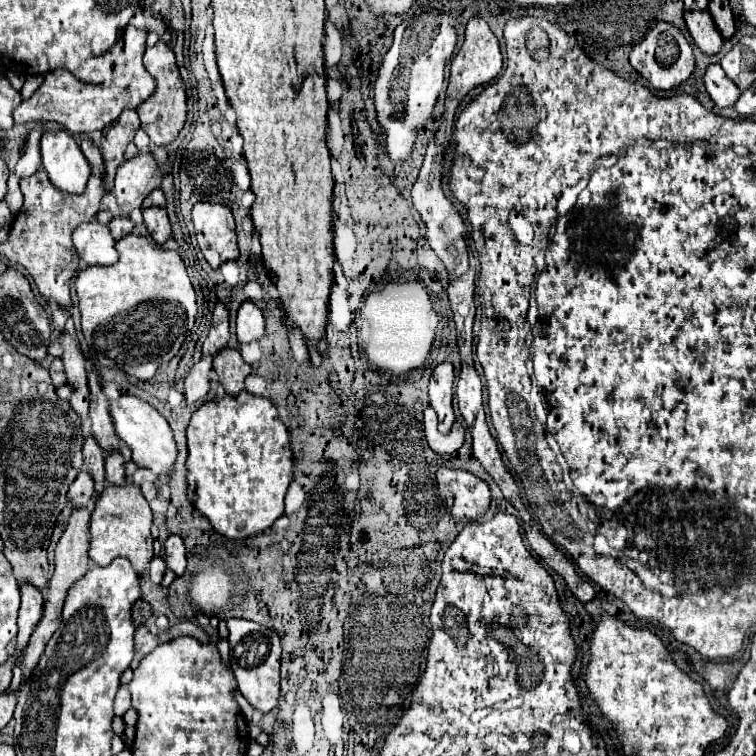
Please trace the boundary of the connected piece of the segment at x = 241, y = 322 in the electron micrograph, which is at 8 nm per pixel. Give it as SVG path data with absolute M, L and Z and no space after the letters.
M244 301L238 309L238 321L236 321L236 335L240 343L250 343L258 341L264 335L264 315L262 311L252 303Z

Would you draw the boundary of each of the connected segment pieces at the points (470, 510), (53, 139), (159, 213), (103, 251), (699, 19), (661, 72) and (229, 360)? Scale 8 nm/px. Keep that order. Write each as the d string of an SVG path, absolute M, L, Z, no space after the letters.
M440 467L436 471L436 483L450 515L456 519L476 521L486 513L492 501L488 485L468 471Z
M46 131L40 139L42 165L54 187L66 193L82 193L90 177L90 165L78 141L66 131Z
M150 207L144 211L144 223L146 223L146 229L150 233L150 237L162 245L170 239L172 231L170 231L170 221L168 221L168 215L166 215L166 209L162 207Z
M96 219L78 225L72 239L78 257L86 265L114 265L118 261L116 239L110 235L108 227L100 225Z
M686 11L686 25L688 25L688 31L694 39L694 43L698 45L698 49L706 55L716 55L720 49L722 49L722 35L720 31L716 29L712 17L708 11Z
M658 23L644 41L632 47L630 51L630 65L648 79L656 89L674 89L682 85L694 73L694 53L682 31L670 23Z
M228 347L222 349L218 355L214 355L212 367L218 373L218 379L228 395L238 395L244 389L244 379L252 371L252 367L244 363L240 351Z

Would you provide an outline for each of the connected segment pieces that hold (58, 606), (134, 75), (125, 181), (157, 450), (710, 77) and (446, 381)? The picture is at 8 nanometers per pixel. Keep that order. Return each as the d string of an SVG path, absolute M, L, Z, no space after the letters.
M74 509L72 511L72 517L64 529L64 535L60 537L58 545L56 545L56 569L54 569L54 575L50 577L50 583L46 587L46 597L44 597L44 613L42 613L42 619L40 623L36 625L36 629L32 631L30 635L30 641L24 649L24 677L30 675L28 671L34 669L34 663L38 663L38 659L42 657L42 651L50 639L50 635L56 631L58 623L60 623L60 615L62 615L62 605L64 605L64 599L68 595L68 589L74 585L74 581L78 581L86 571L88 571L88 545L90 545L90 539L88 539L88 525L90 525L90 511L86 509Z
M132 25L124 31L124 53L118 57L114 65L112 79L100 85L90 85L78 81L70 71L66 69L54 69L46 75L44 83L38 87L38 91L28 99L22 101L12 117L14 123L30 123L30 121L56 121L64 125L70 133L92 133L98 129L108 127L114 123L120 113L128 109L136 109L140 103L144 103L156 89L156 83L152 75L142 65L142 55L146 51L146 29L136 29Z
M138 153L132 159L126 159L116 171L114 193L118 205L130 213L132 209L140 209L142 201L160 187L162 169L154 161L150 153Z
M122 393L116 401L110 401L110 415L112 415L116 435L132 451L132 461L138 467L152 469L156 477L168 477L176 461L176 455L178 455L168 421L150 403L146 403L144 399L136 395L128 395L128 393Z
M718 63L710 65L706 69L704 83L706 83L706 89L708 89L712 101L718 107L734 107L734 103L738 101L738 97L742 93L742 91L738 91L738 87L734 87L734 83L730 83L730 79L726 79L726 73L722 71L722 67Z
M440 363L430 377L430 407L438 413L440 433L450 433L452 423L454 423L452 383L454 383L452 365L450 363Z

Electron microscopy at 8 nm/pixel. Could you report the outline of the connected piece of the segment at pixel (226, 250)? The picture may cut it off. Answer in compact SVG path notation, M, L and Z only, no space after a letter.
M196 203L192 209L192 221L200 251L214 269L226 261L238 259L236 223L226 205Z

